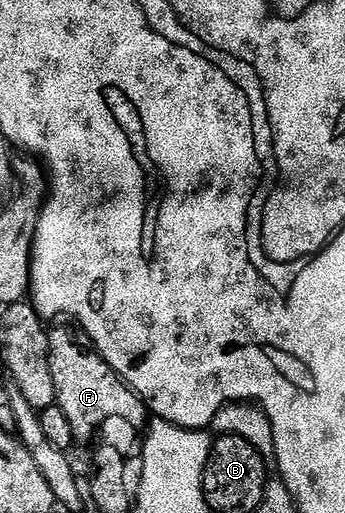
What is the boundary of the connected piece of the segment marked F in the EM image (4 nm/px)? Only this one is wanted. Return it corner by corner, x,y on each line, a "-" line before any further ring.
65,324
69,326
52,327
49,330
49,359
51,360
51,377
55,380
55,388
57,389
57,405
63,408
63,413
67,416
67,420
71,423
74,443
89,442
104,427
107,420
116,417
119,420
127,420
130,427
144,427
147,422
147,407
139,397
139,395
130,388
111,368
111,364
107,364
107,360
103,360
101,353
93,347
93,342
85,334
84,330
73,324

